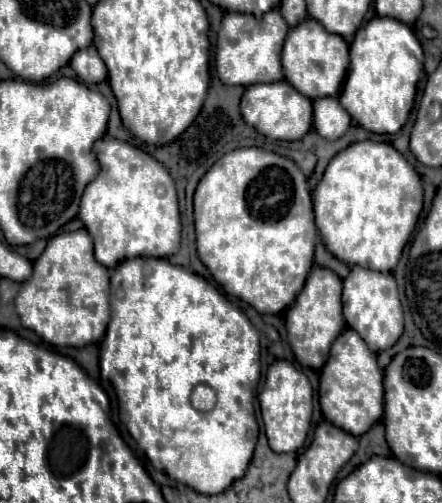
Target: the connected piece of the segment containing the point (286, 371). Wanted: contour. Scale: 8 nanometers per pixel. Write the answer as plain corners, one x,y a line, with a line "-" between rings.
276,360
266,372
266,384
258,394
258,402
270,448
274,452
294,452
302,448
308,436
313,409
313,392
308,378
296,370
292,362

